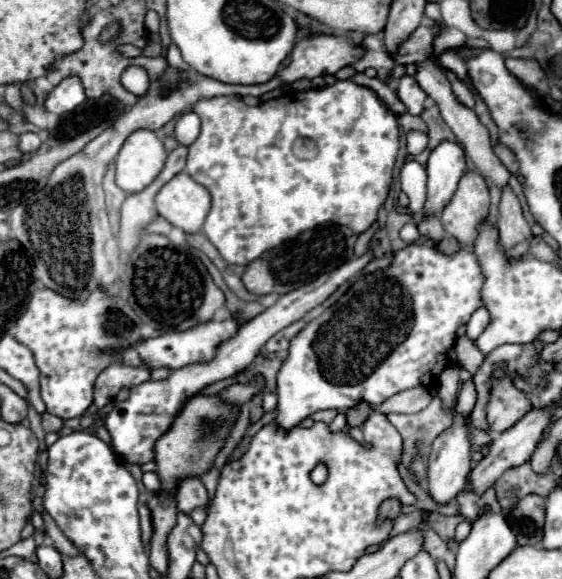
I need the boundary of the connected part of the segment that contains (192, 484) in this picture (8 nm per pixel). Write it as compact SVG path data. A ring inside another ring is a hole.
M183 478L177 486L175 498L177 498L177 510L185 512L185 514L189 514L197 506L205 508L207 500L209 500L207 490L199 478Z

